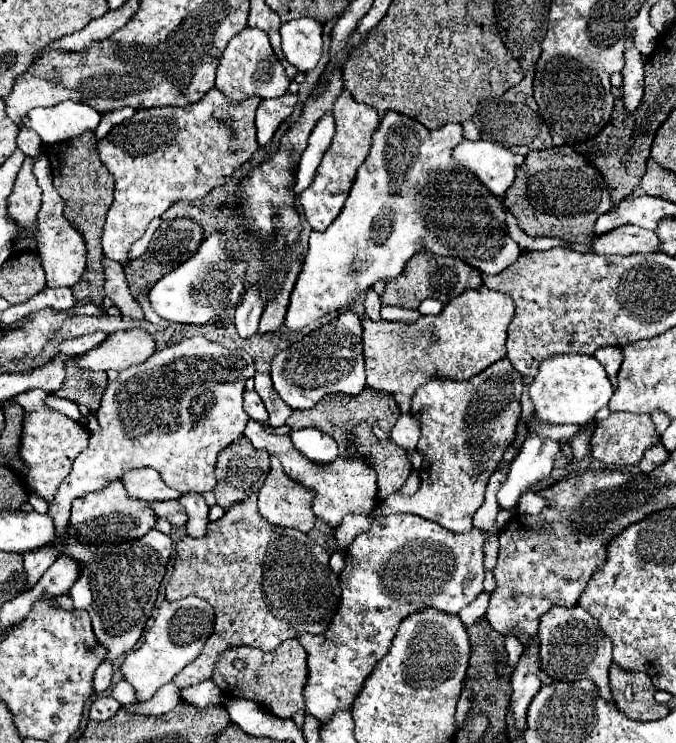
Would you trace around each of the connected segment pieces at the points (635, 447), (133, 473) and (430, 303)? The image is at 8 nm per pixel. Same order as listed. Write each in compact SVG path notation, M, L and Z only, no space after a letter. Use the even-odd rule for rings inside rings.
M611 412L607 420L597 422L597 428L593 432L593 454L597 460L617 466L629 466L637 464L647 448L659 442L657 430L651 422L649 414L631 414L631 412Z
M135 468L125 472L119 480L125 486L127 494L135 500L155 502L155 500L177 500L181 496L177 490L171 490L155 470Z
M427 298L427 300L421 302L419 312L421 312L421 314L433 314L433 316L437 316L437 314L441 312L441 308L443 308L441 302L437 302L437 300L433 300L433 298Z

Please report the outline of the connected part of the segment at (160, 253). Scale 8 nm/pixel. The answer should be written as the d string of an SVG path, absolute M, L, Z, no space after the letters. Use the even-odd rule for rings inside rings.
M185 218L171 220L171 222L163 222L163 224L159 226L159 230L155 230L147 252L145 252L141 258L131 260L131 262L125 266L125 278L127 278L127 282L129 282L129 288L131 288L133 298L137 298L137 296L141 296L141 294L147 294L149 288L151 288L159 278L163 278L165 274L169 274L171 270L175 270L179 264L183 264L185 260L189 260L189 258L197 252L197 248L199 248L201 242L203 242L201 226L197 226L195 222L185 220Z

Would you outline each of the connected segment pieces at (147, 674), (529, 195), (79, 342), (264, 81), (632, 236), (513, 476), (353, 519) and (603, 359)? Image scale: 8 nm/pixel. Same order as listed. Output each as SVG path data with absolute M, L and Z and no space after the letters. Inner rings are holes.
M183 598L177 602L163 600L159 606L159 614L155 618L155 624L147 632L143 644L135 650L131 650L121 664L123 680L127 680L135 688L135 696L139 702L147 702L153 698L153 694L159 690L159 686L169 684L171 678L187 666L191 660L195 660L197 654L201 654L207 638L213 634L213 622L215 614L209 606L209 602L201 598Z
M573 146L531 150L517 168L515 182L505 192L503 206L517 218L525 234L557 236L575 244L591 242L597 218L613 208L603 178L573 150Z
M93 332L93 334L87 334L87 336L81 336L81 338L75 338L75 340L67 340L61 344L61 352L71 356L71 354L85 354L89 350L93 350L95 346L99 346L109 334L107 332Z
M247 26L231 38L227 48L223 50L223 56L219 58L215 88L221 90L223 96L231 104L239 104L251 96L257 96L263 100L265 98L279 98L287 92L289 78L271 48L269 36L263 30Z
M621 226L617 230L605 232L593 240L591 252L595 254L633 254L633 252L657 252L659 238L655 232L643 230L639 226Z
M531 434L525 438L521 452L517 454L517 458L511 464L511 470L507 474L505 484L501 486L497 500L501 508L513 508L519 502L519 496L543 482L551 470L553 470L553 462L559 454L561 446L555 440L545 440L539 434Z
M349 514L347 518L343 518L343 522L335 528L335 540L341 546L341 550L347 550L351 546L351 542L363 534L369 532L373 520L371 518L359 518L355 514Z
M603 346L603 348L599 348L595 352L595 358L603 364L603 368L607 370L609 382L615 388L617 386L617 372L619 372L619 366L621 366L621 360L623 360L621 348L607 348L607 346Z

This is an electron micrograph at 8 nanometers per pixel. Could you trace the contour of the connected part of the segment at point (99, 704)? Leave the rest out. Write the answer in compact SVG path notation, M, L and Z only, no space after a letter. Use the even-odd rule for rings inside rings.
M99 696L89 710L89 718L91 720L109 720L117 710L121 708L121 704L113 698L113 696Z

